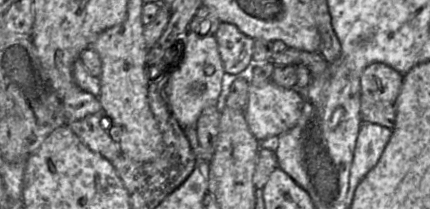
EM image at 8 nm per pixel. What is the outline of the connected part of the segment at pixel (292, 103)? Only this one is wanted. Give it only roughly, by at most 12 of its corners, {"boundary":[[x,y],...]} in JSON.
{"boundary":[[272,81],[249,85],[245,120],[257,140],[295,126],[303,98]]}

